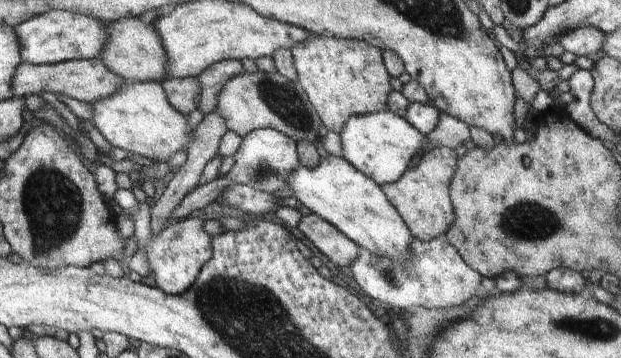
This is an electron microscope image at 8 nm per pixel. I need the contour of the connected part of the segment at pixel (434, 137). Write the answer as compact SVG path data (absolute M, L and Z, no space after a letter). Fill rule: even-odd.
M440 112L437 127L426 136L433 148L446 147L454 150L470 139L469 126L452 115Z

